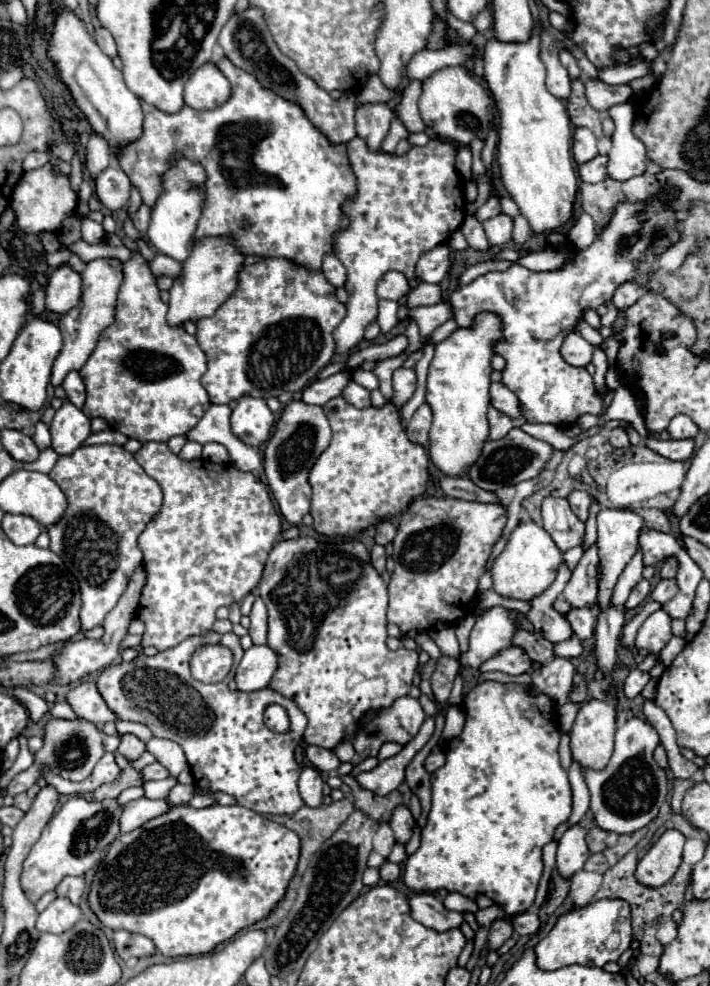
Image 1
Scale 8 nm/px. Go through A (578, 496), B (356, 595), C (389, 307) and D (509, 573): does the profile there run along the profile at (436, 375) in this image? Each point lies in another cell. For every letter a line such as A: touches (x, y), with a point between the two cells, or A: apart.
A: apart
B: apart
C: apart
D: apart

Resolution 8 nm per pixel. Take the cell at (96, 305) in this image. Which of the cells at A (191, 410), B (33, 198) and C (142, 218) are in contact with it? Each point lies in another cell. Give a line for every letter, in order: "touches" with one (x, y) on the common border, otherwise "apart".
A: touches (111, 322)
B: apart
C: apart

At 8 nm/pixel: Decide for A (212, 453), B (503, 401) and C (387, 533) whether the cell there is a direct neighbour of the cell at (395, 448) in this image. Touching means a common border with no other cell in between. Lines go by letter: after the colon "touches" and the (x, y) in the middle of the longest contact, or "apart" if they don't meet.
A: apart
B: apart
C: touches (385, 518)

